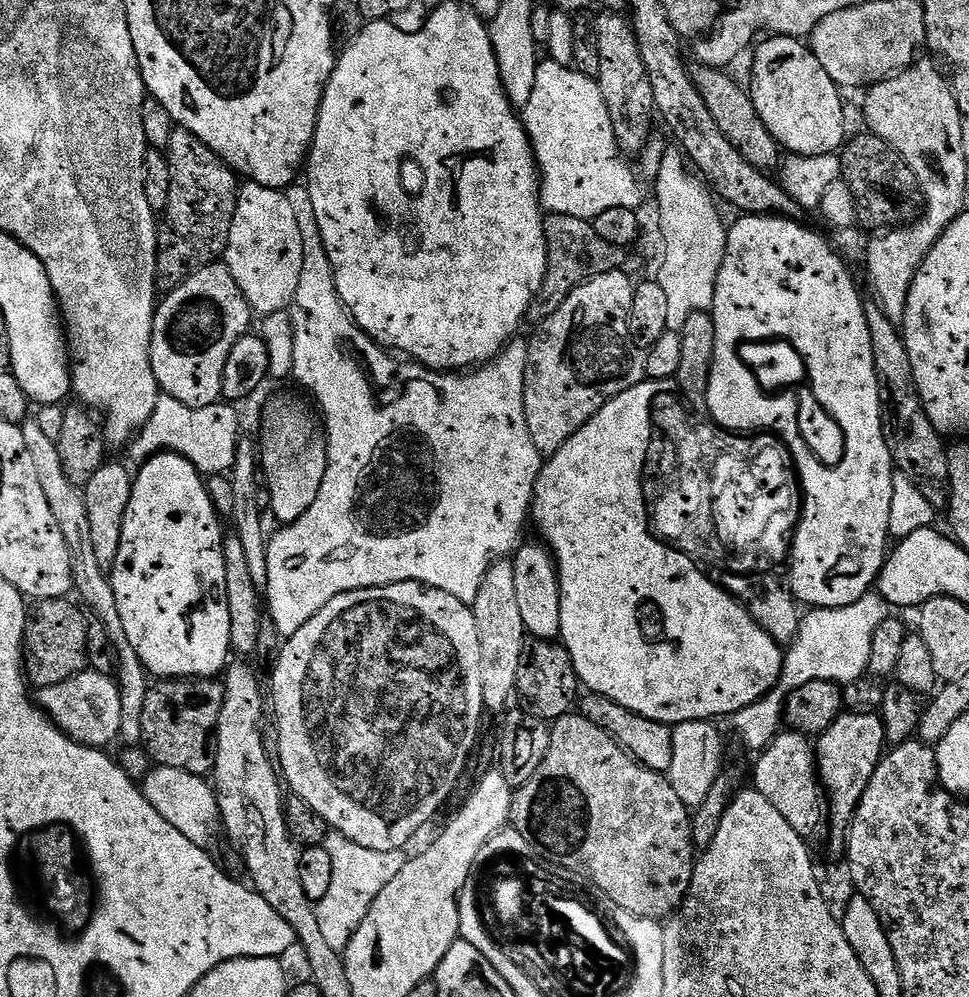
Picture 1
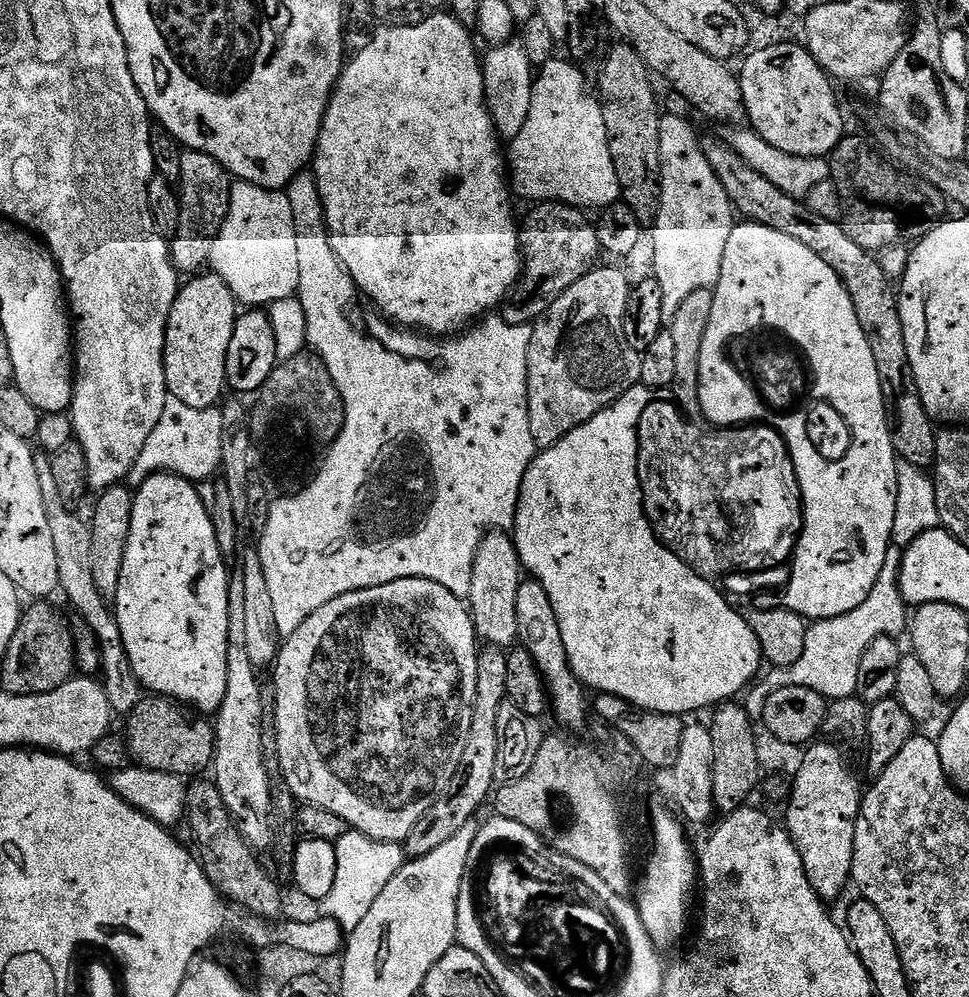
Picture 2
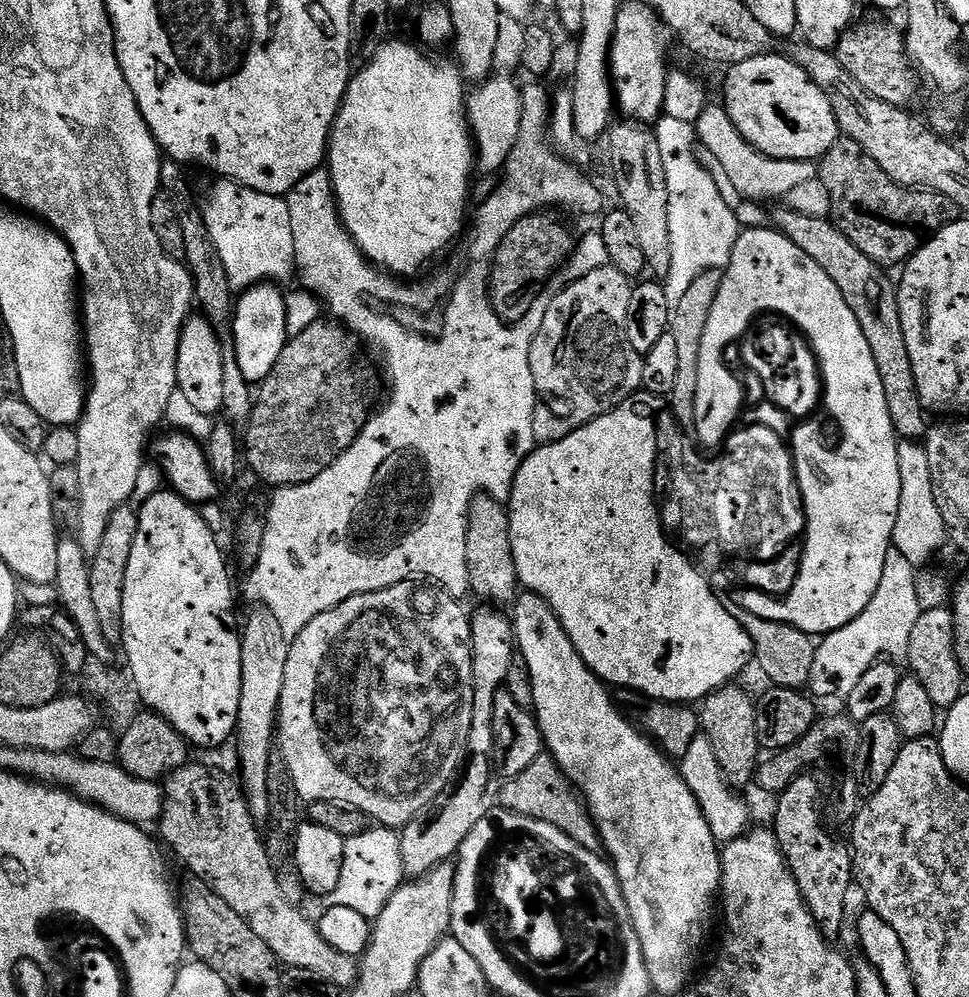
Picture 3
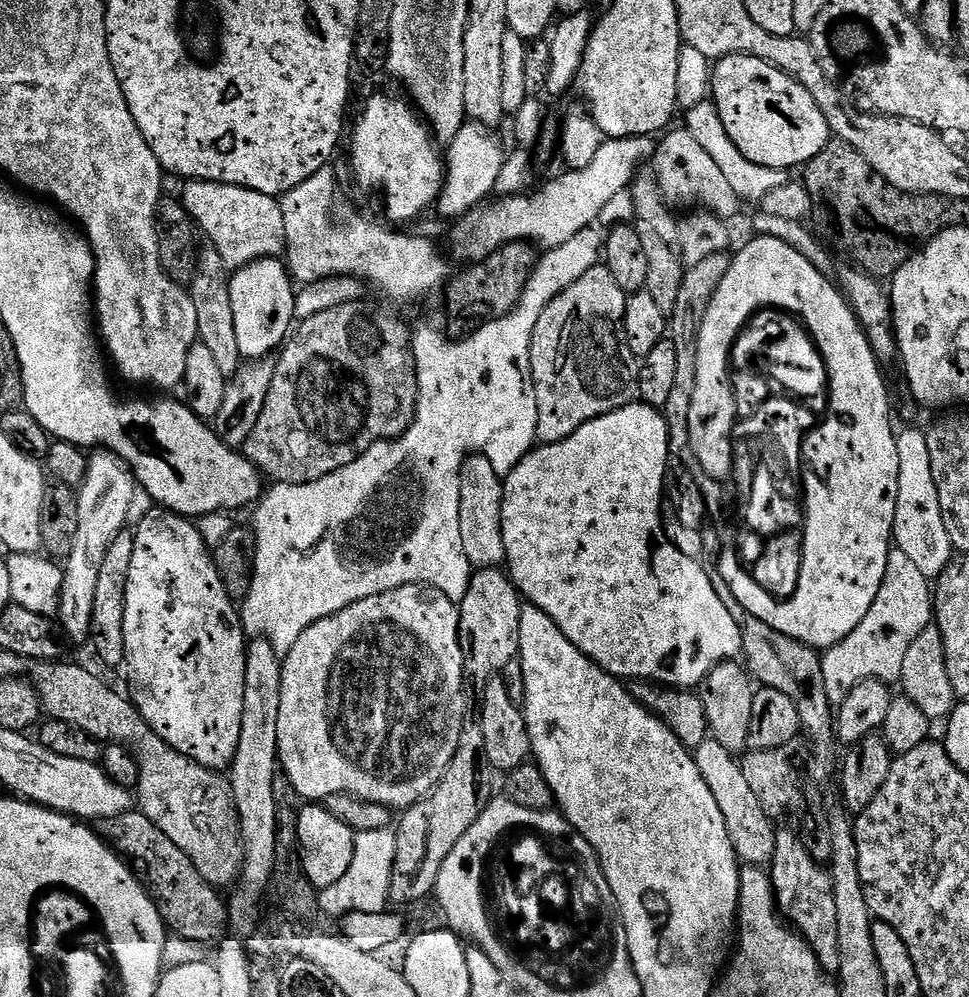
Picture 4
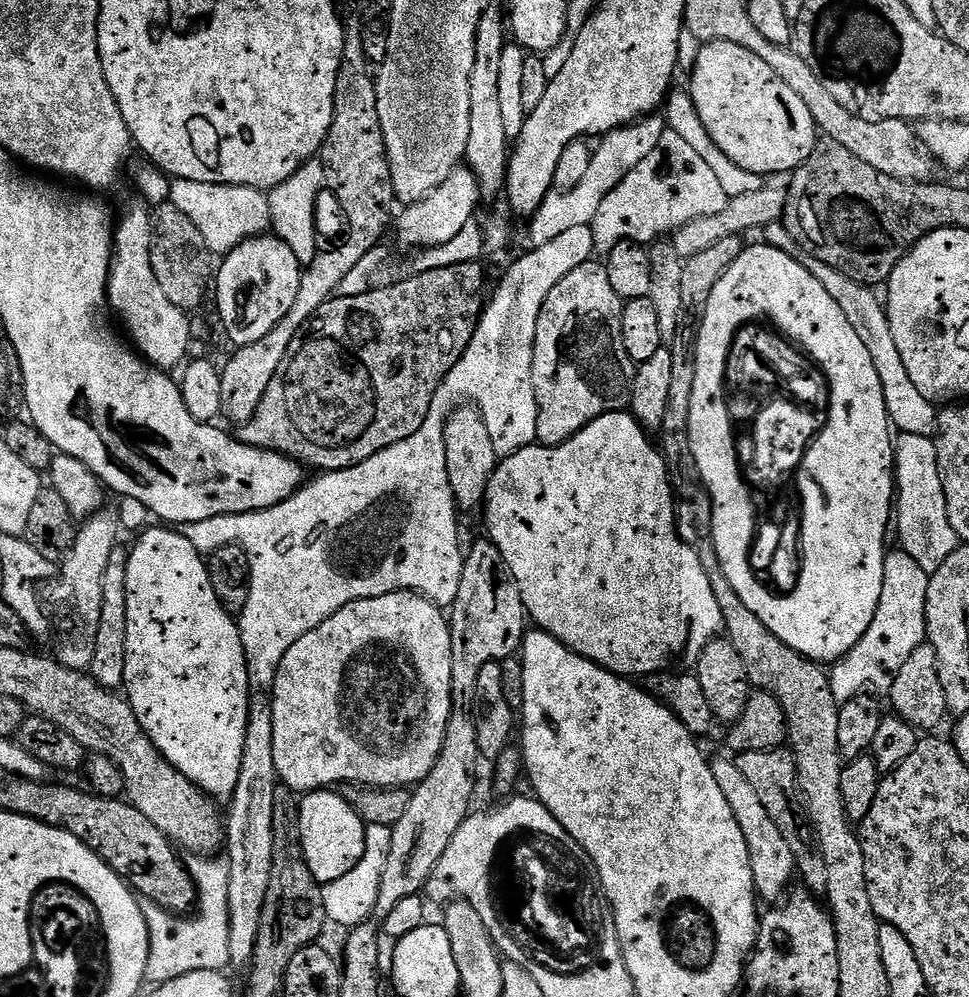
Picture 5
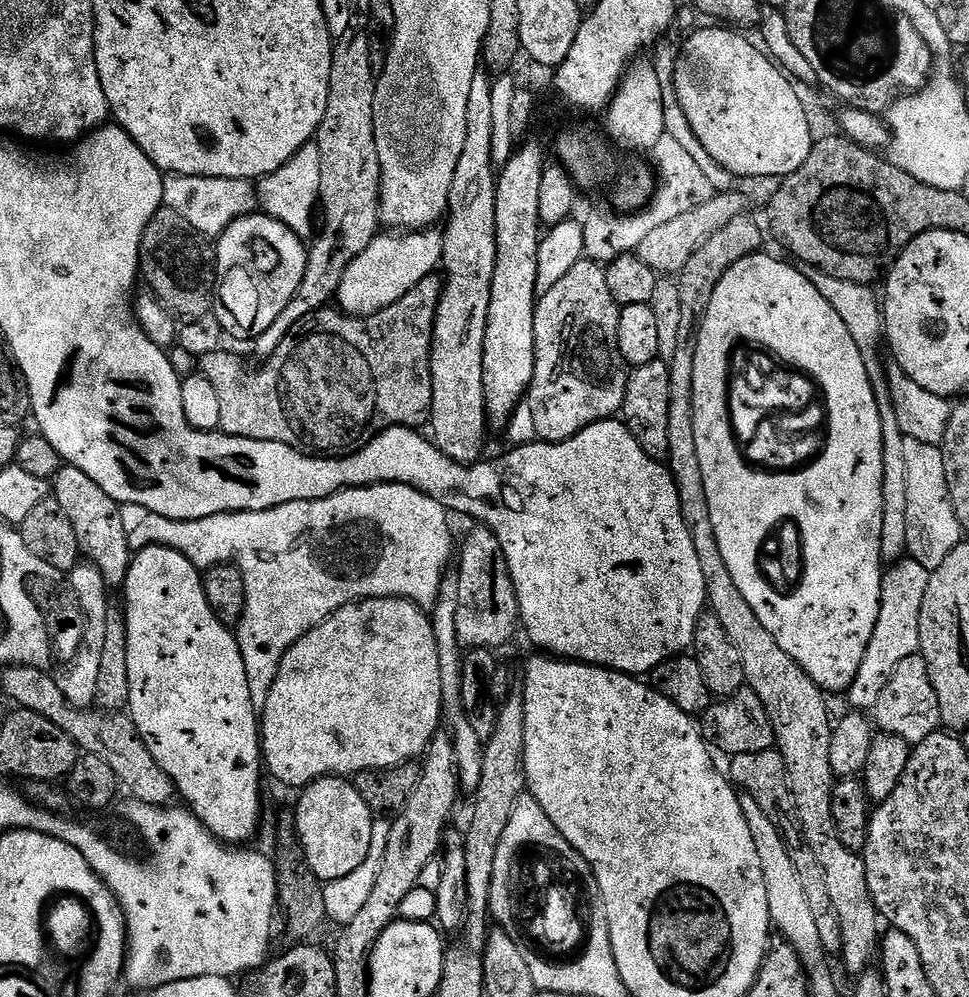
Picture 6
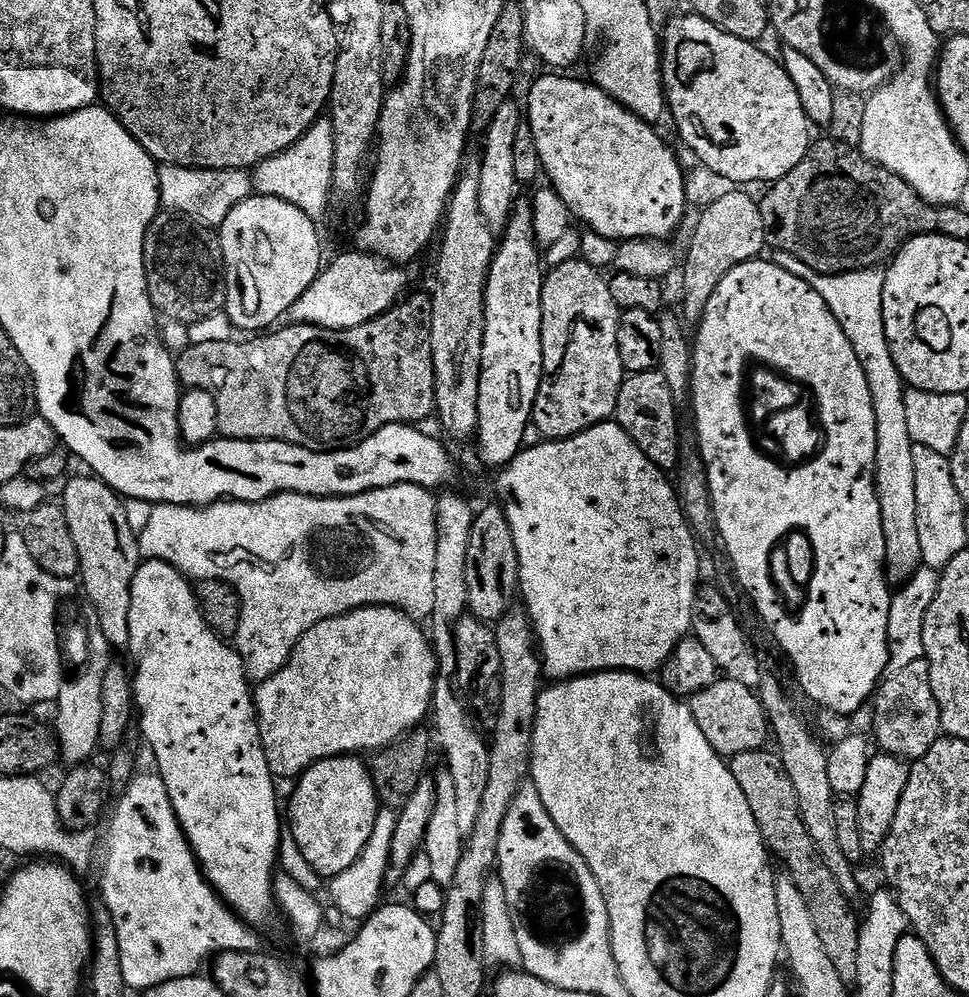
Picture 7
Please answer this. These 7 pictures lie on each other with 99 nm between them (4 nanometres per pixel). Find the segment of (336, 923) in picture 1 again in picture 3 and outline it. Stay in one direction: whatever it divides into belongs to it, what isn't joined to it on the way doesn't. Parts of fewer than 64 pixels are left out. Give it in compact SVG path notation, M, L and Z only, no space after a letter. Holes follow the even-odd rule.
M374 826L360 836L345 839L342 874L338 878L338 886L334 886L330 900L332 904L350 906L350 910L358 910L358 914L375 918L382 914L386 902L390 902L404 879L402 850L397 831Z

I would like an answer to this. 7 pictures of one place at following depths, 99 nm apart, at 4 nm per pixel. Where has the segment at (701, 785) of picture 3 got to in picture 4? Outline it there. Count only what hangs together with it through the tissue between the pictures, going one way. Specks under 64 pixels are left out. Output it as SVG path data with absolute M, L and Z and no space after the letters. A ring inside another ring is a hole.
M711 738L695 748L694 755L702 779L706 781L706 786L710 786L710 791L722 810L722 818L726 818L726 830L737 857L748 866L771 865L778 828L768 819L766 810L762 810L762 802L758 802L754 790L750 790L746 774L742 774L740 760L730 750L726 750L726 746L721 746Z

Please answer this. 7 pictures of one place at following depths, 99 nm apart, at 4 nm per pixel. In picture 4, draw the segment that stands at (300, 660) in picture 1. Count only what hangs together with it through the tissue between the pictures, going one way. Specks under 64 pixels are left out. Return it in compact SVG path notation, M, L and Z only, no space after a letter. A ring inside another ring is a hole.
M411 584L410 586L395 588L386 594L378 594L374 598L362 598L362 602L354 602L350 606L346 606L346 610L338 610L338 614L314 622L314 626L306 629L302 638L298 638L298 642L294 642L294 646L288 651L288 655L283 657L280 669L282 670L282 706L278 709L278 754L280 755L278 764L283 775L287 776L296 793L300 795L301 801L324 802L337 796L355 796L357 801L364 803L365 800L368 803L365 805L379 806L381 809L396 810L397 808L397 810L403 810L413 808L418 801L429 796L433 788L440 783L441 778L446 774L450 762L454 762L454 754L458 750L458 738L462 738L462 730L470 713L468 713L468 696L464 693L466 681L464 678L464 651L460 645L460 609L457 601L446 598L446 594L442 594L442 590L430 588L426 584Z

